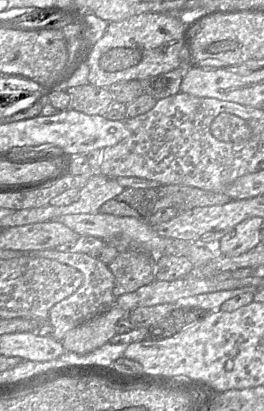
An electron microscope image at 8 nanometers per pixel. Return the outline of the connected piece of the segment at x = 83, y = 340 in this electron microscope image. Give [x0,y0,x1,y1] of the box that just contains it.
[62,304,127,353]

